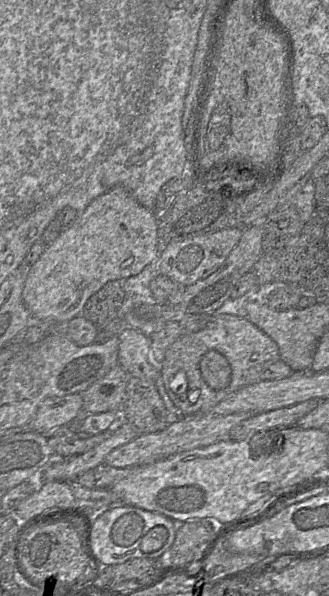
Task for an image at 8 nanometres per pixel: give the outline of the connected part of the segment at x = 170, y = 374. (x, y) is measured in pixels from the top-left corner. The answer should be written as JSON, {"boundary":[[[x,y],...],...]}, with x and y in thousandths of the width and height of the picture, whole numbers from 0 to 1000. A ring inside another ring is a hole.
{"boundary":[[[653,525],[653,527],[611,527],[611,529],[647,529],[641,539],[632,545],[611,552],[602,557],[559,562],[538,569],[508,587],[502,592],[502,599],[495,607],[486,612],[486,628],[495,636],[498,648],[505,658],[529,680],[541,685],[547,695],[553,698],[587,698],[593,695],[623,695],[635,693],[638,688],[678,669],[693,666],[699,661],[723,656],[726,653],[772,644],[784,639],[796,639],[787,636],[787,622],[793,616],[809,609],[827,609],[851,604],[848,584],[845,579],[793,552],[775,547],[751,532],[723,530],[702,525]]]}

